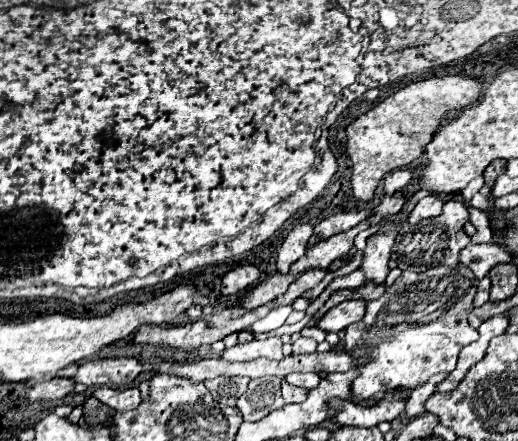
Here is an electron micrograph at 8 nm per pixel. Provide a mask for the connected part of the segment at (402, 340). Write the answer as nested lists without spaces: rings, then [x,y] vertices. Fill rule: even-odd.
[[[462,264],[458,268],[438,266],[420,274],[406,270],[378,300],[368,302],[364,318],[350,324],[344,338],[344,352],[352,358],[372,356],[368,364],[356,366],[358,378],[352,382],[352,396],[372,398],[378,392],[414,390],[434,374],[450,374],[460,350],[478,338],[468,324],[476,284],[472,270]]]

